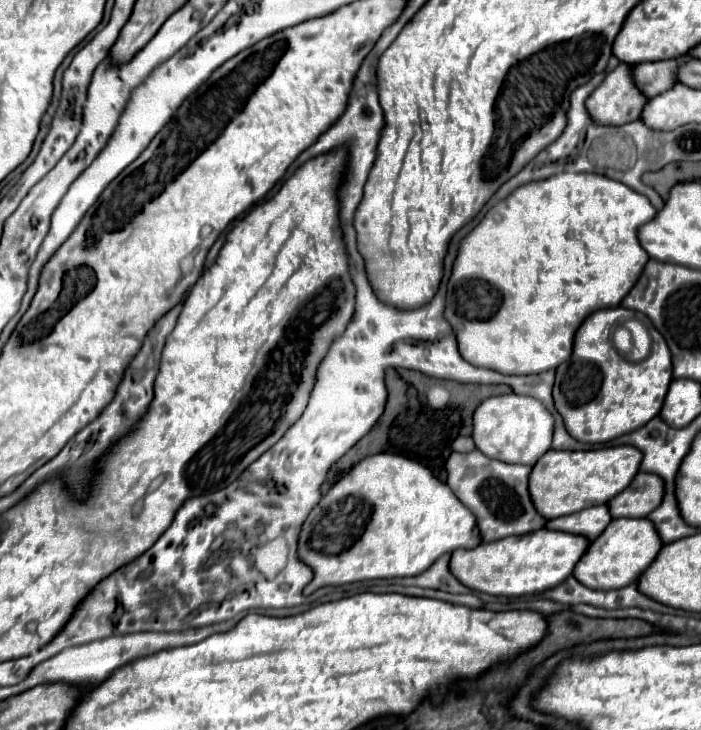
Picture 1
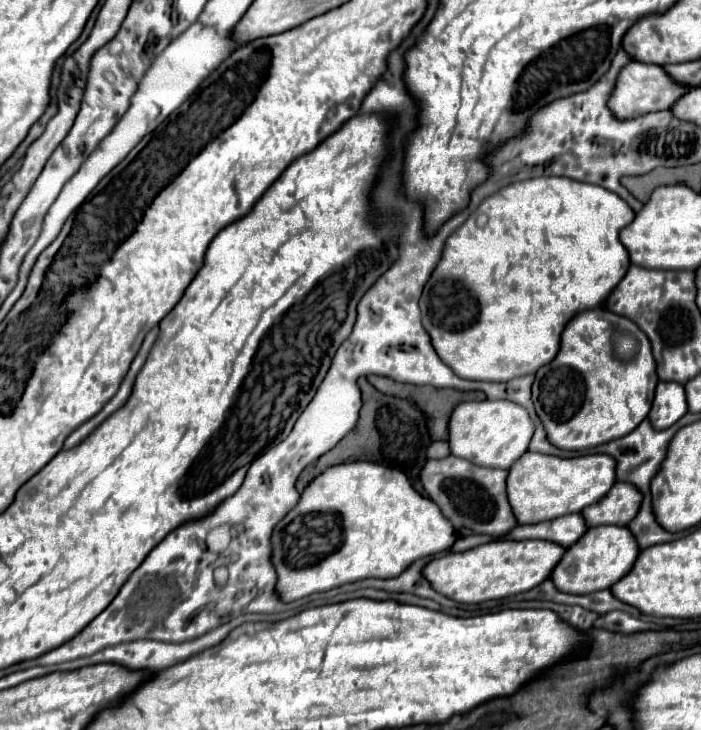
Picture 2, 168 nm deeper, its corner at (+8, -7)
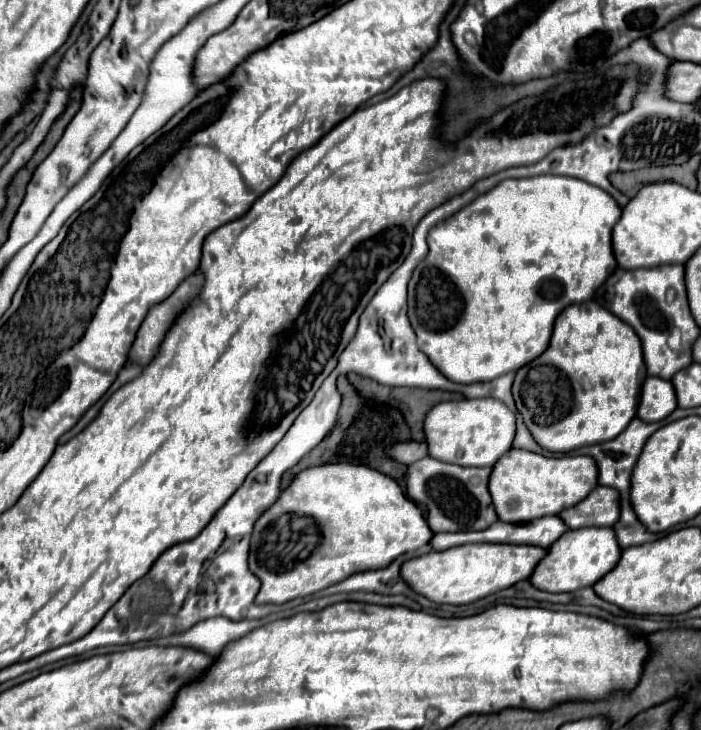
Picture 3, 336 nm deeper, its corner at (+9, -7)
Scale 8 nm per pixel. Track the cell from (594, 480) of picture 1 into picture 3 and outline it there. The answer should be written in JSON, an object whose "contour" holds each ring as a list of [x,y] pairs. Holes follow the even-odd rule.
{"contour":[[[509,449],[493,467],[489,491],[495,511],[505,523],[525,523],[545,515],[557,515],[563,509],[583,501],[597,483],[597,463],[589,455],[543,457],[525,449]]]}

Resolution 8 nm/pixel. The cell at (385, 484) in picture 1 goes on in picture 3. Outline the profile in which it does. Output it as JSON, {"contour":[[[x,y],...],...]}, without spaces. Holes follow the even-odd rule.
{"contour":[[[327,463],[301,471],[281,493],[281,499],[255,523],[251,537],[249,567],[261,579],[255,603],[287,603],[295,597],[309,597],[353,573],[385,569],[399,555],[429,545],[433,531],[423,511],[411,501],[399,483],[371,467],[353,463]]]}

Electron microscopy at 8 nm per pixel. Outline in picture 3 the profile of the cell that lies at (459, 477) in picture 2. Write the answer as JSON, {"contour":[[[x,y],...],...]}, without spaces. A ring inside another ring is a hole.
{"contour":[[[425,457],[407,469],[407,497],[427,507],[427,523],[435,533],[481,531],[499,519],[489,493],[489,475],[491,467],[463,467]]]}

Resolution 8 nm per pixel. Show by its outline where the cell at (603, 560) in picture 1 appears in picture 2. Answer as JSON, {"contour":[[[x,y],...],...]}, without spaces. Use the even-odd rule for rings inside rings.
{"contour":[[[598,525],[588,529],[578,543],[566,549],[562,555],[564,559],[558,561],[550,579],[562,593],[576,593],[586,595],[590,591],[610,589],[616,581],[620,581],[634,565],[638,557],[638,543],[634,543],[634,535],[626,531],[626,527],[618,525]]]}

